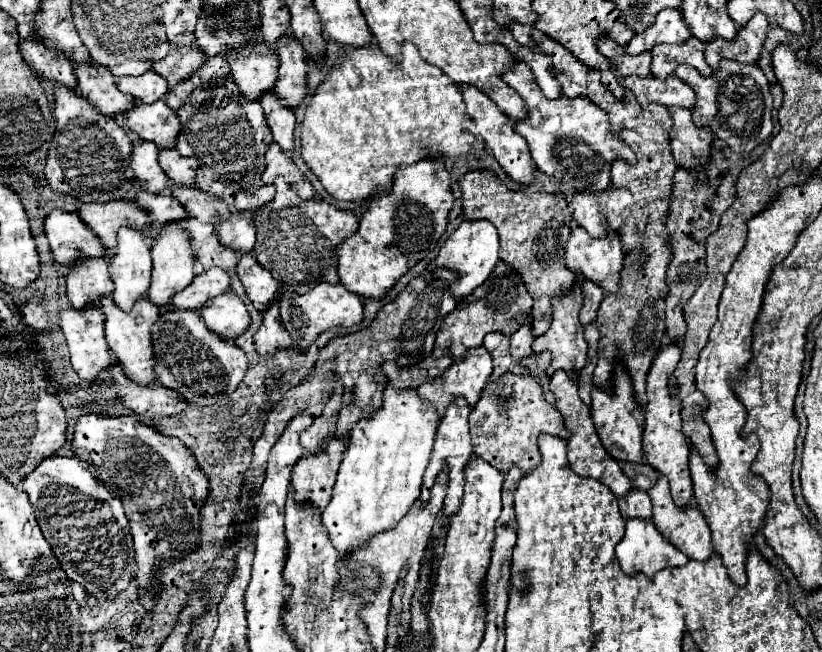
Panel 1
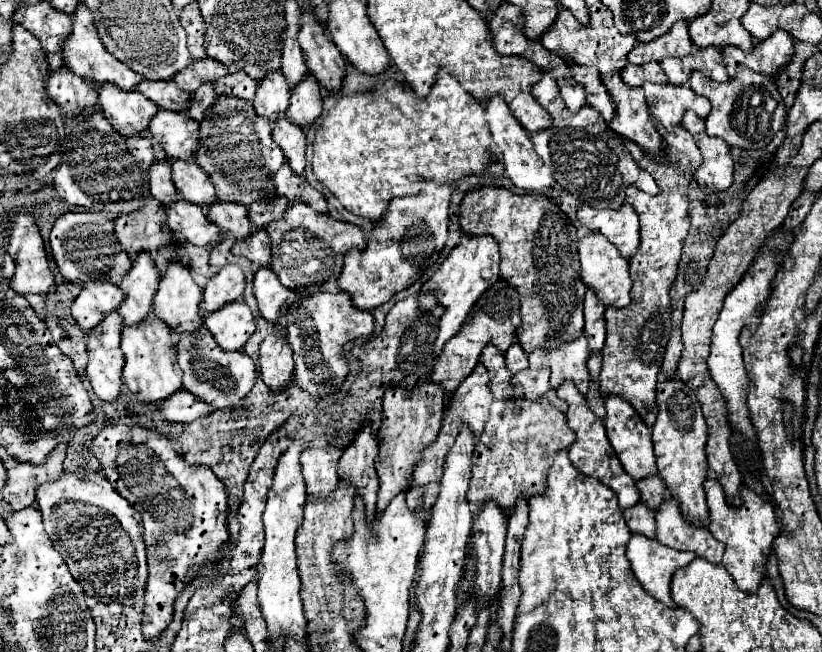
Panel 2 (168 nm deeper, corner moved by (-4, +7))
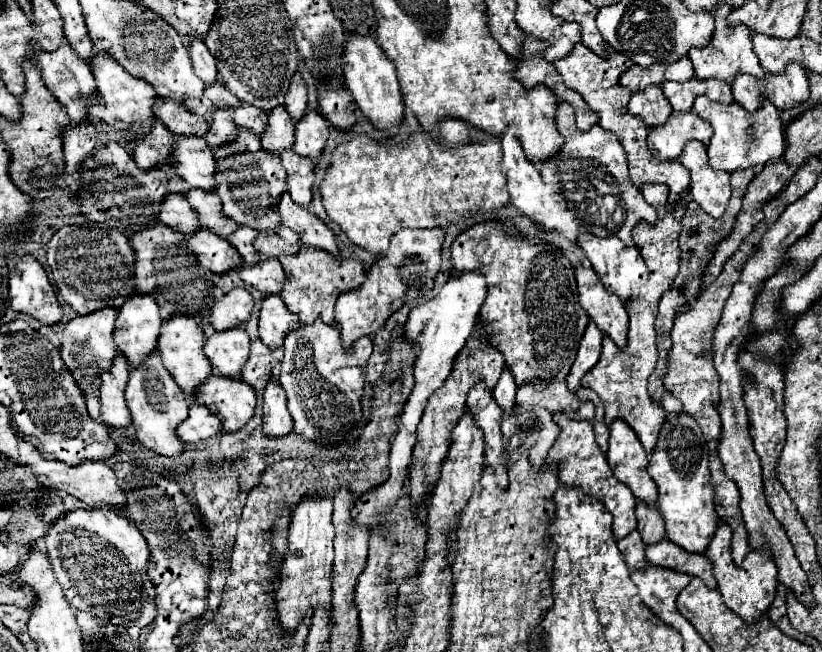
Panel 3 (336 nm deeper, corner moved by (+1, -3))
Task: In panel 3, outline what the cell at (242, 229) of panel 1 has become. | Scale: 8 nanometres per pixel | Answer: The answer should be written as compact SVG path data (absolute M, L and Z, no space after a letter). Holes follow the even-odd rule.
M267 259L259 265L245 265L237 273L247 285L255 287L261 295L279 295L285 283L285 271L279 259Z

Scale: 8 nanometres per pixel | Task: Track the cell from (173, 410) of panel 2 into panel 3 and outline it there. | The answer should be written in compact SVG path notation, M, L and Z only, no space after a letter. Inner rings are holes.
M193 403L189 409L189 417L185 419L185 423L181 423L181 427L177 427L177 435L183 443L195 445L209 437L215 437L221 429L223 425L221 419L217 419L217 415L213 415L207 407Z

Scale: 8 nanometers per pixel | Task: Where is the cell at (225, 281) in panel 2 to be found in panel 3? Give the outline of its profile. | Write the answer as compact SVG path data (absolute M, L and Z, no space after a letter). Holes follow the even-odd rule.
M231 289L211 307L211 325L217 331L227 331L233 327L241 327L253 311L253 297L245 289Z

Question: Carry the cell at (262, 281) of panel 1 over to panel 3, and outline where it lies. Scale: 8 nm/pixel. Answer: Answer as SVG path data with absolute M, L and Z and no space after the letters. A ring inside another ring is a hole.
M267 295L263 299L261 317L259 317L259 337L269 349L283 347L283 339L287 333L297 329L301 323L297 315L293 315L279 295Z

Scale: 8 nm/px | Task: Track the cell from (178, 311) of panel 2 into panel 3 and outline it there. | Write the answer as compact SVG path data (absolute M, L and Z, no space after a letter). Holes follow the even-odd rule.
M177 313L169 321L165 321L161 327L159 355L163 359L165 369L173 375L173 379L177 381L177 385L181 387L185 397L189 397L189 399L193 399L197 395L199 387L205 383L205 379L211 375L211 369L213 369L209 359L205 359L203 345L205 345L205 335L203 335L199 323L195 321L195 317L187 317L187 315Z

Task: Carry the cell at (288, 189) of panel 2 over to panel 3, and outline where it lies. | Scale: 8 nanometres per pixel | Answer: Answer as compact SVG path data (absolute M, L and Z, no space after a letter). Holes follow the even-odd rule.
M287 193L279 201L279 213L283 217L283 223L299 235L303 245L323 249L331 253L335 259L341 259L339 247L335 243L335 235L331 233L331 229L309 209L303 209L297 203L293 203L293 199Z

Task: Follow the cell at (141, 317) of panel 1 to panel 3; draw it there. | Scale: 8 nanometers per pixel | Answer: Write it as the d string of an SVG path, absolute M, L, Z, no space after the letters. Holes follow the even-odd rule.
M153 353L149 359L145 359L145 363L141 363L141 367L131 369L125 399L131 409L133 425L135 425L137 439L141 445L145 445L147 449L155 451L157 455L165 455L165 457L179 457L181 453L185 453L185 445L177 437L175 429L179 423L183 423L187 419L189 403L185 403L183 391L177 387L175 379L169 375L169 371L165 371L161 357L157 353Z

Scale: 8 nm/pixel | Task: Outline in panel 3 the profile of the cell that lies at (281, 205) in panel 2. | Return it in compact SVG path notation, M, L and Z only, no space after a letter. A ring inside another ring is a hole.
M277 227L273 235L259 235L257 237L257 251L265 257L281 257L281 255L297 255L299 253L299 239L289 231L289 227Z

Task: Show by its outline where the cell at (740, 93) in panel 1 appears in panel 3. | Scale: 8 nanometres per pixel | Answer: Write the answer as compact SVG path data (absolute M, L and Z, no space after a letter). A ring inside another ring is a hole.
M697 97L693 113L701 115L701 119L705 119L713 127L713 139L707 151L709 165L715 171L735 173L751 167L763 167L785 153L785 127L781 123L777 107L773 107L771 103L765 103L763 109L759 109L757 113L749 113L737 103L721 105L711 101L709 97Z

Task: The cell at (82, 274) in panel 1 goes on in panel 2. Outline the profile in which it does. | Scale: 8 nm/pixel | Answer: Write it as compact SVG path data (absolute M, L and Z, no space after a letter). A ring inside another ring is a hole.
M96 279L86 281L82 285L80 295L72 303L72 317L80 325L80 329L86 333L86 329L92 329L106 317L106 313L114 311L122 303L122 291L112 281Z

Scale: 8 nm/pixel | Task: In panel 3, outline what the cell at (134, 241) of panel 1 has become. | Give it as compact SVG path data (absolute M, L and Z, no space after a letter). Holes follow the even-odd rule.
M131 295L121 307L115 323L115 343L131 367L139 367L153 351L161 333L159 307L151 295Z

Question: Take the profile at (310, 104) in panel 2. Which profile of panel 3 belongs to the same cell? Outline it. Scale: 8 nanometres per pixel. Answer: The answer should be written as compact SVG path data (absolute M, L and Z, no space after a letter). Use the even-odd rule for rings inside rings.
M307 111L307 115L295 125L295 145L297 155L319 159L323 155L329 137L329 125L317 111Z

